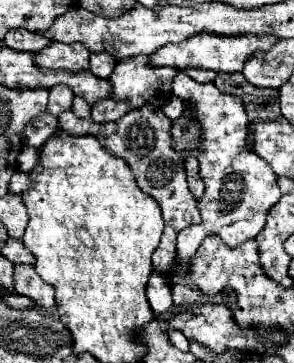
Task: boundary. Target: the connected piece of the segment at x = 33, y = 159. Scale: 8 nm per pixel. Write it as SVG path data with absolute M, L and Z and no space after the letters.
M22 147L18 157L18 169L34 169L38 163L38 149Z

